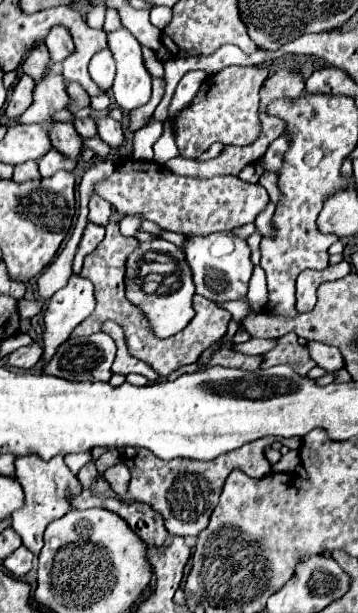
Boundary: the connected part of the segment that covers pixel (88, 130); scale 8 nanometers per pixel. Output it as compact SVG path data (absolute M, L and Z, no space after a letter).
M92 117L74 119L74 129L80 137L94 137L96 135L96 123L94 123Z

